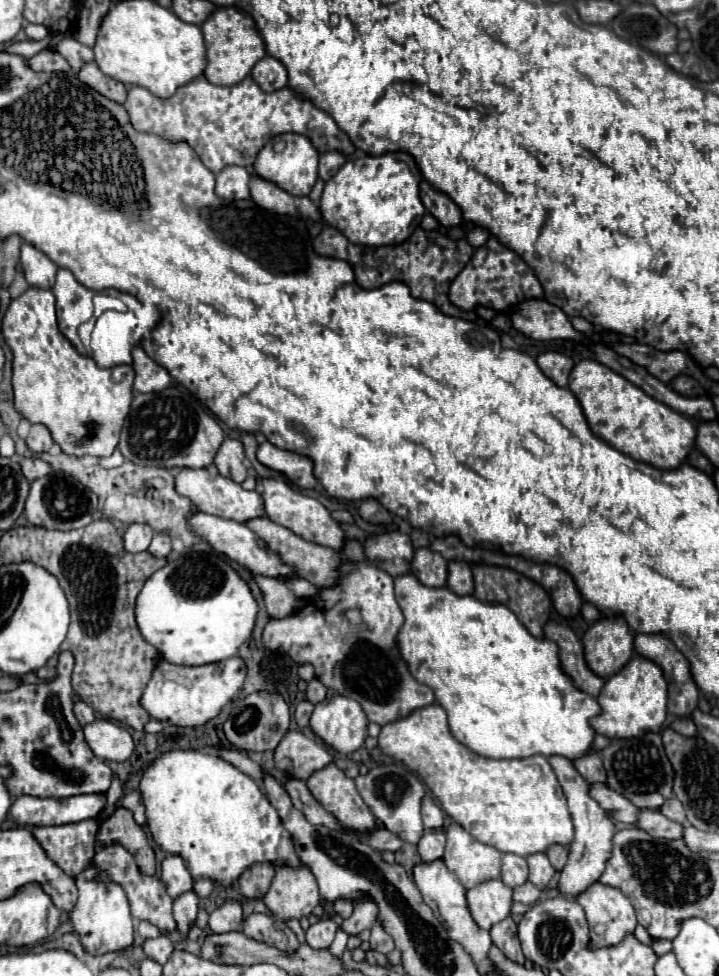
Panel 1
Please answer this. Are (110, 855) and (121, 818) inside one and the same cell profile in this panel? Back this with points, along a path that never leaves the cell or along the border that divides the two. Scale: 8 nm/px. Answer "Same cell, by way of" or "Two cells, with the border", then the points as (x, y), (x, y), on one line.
Two cells, with the border (103, 846), (121, 844), (123, 848), (126, 848), (134, 856), (135, 862), (143, 874), (147, 876), (157, 875)

